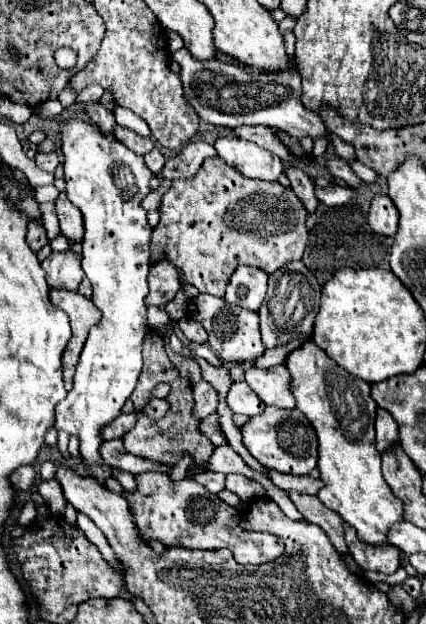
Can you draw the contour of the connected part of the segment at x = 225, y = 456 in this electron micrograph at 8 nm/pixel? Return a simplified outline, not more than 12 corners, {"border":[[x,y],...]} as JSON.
{"border":[[229,444],[215,448],[209,470],[239,472],[267,484],[267,476],[243,462]]}

